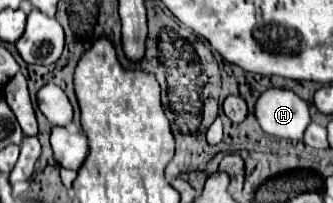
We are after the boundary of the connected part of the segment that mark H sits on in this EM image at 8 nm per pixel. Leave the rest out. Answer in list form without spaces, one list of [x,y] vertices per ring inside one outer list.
[[[268,88],[256,100],[254,116],[260,128],[270,136],[288,140],[302,140],[302,134],[310,122],[308,104],[284,88]]]

